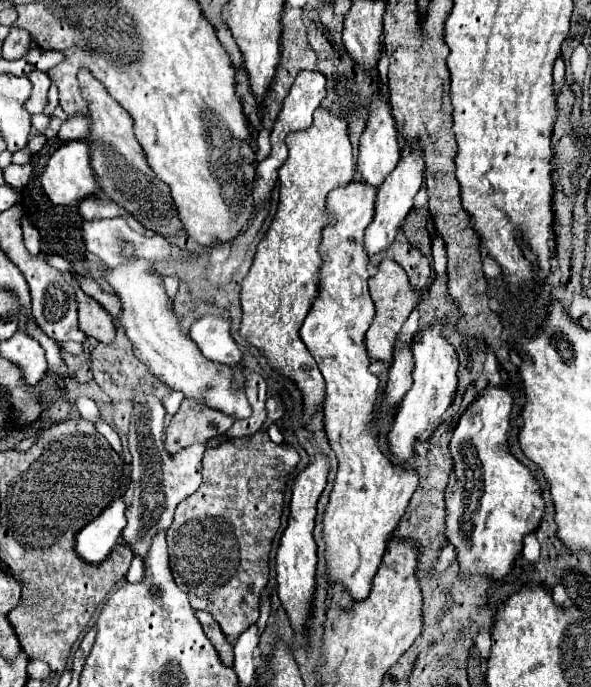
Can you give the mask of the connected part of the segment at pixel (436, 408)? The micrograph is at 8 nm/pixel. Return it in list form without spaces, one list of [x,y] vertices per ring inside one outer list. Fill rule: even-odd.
[[[440,322],[414,336],[412,356],[414,356],[414,370],[412,370],[414,384],[400,402],[392,430],[388,434],[388,446],[398,464],[408,464],[412,458],[416,458],[416,444],[426,442],[436,432],[458,388],[458,378],[456,378],[458,356],[452,344],[442,336]]]

